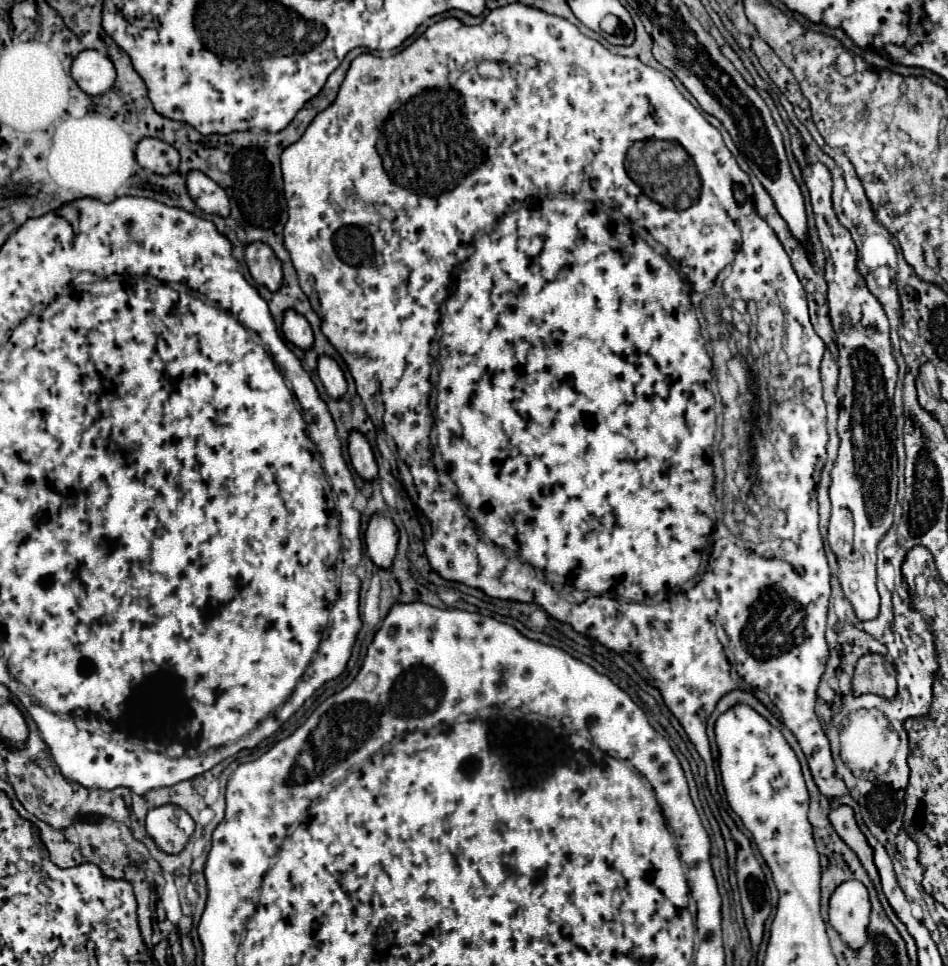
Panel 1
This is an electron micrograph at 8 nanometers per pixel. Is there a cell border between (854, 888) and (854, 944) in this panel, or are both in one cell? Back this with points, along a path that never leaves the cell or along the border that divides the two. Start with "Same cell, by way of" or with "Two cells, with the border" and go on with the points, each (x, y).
Same cell, by way of (858, 916)

